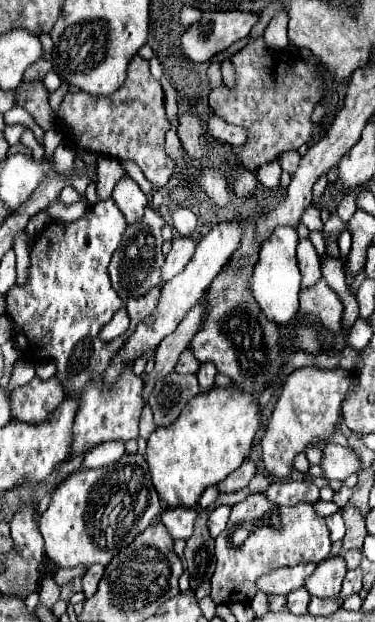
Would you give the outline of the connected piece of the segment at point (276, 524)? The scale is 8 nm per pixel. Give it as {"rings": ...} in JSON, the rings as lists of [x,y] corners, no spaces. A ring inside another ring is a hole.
{"rings":[[[249,495],[231,507],[227,529],[215,539],[217,567],[211,577],[211,597],[217,605],[231,605],[237,601],[251,601],[257,593],[257,579],[279,567],[299,563],[321,563],[331,551],[329,529],[313,505],[297,503],[293,507],[271,505],[265,495]],[[235,527],[245,527],[249,537],[241,547],[231,543]]]}

